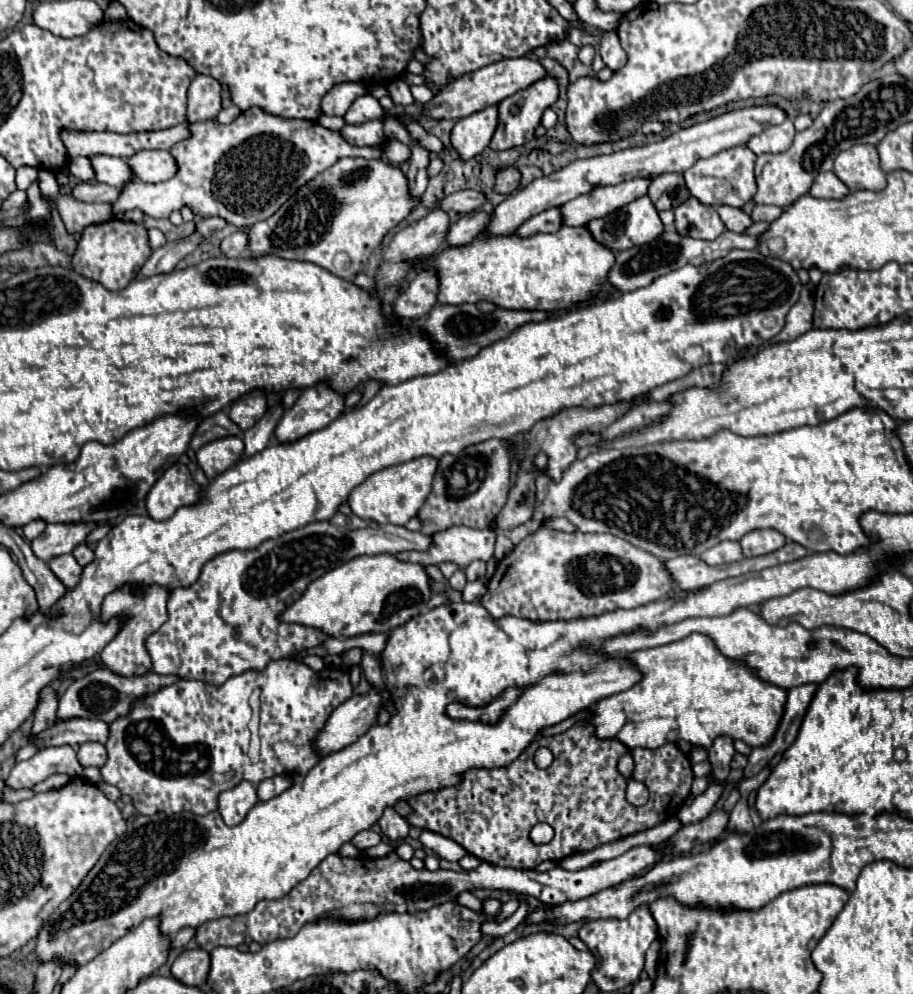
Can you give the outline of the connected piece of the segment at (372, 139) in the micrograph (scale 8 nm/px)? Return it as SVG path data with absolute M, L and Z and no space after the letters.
M370 121L370 123L362 123L362 127L342 127L340 135L350 143L350 145L358 145L358 147L376 147L382 149L386 135L382 131L382 121Z

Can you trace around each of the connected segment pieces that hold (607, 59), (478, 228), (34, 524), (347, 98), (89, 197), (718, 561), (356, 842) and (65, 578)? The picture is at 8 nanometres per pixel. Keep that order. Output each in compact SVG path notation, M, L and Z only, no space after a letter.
M602 33L600 39L600 55L604 59L604 63L612 69L618 71L620 67L626 65L626 53L620 45L620 39L616 33Z
M472 211L468 215L464 215L462 219L458 219L456 223L452 223L448 227L446 233L446 245L448 247L462 247L472 243L478 235L482 235L484 225L488 223L488 213L484 211Z
M36 519L36 521L30 521L28 525L24 525L22 527L22 531L24 531L24 537L28 539L28 541L32 541L32 539L36 539L42 531L46 529L46 521L42 521L42 519Z
M338 83L338 87L332 87L322 97L320 111L324 115L342 117L348 111L348 107L354 103L354 99L364 93L366 93L366 87L362 83Z
M80 183L70 189L70 197L82 203L114 203L118 199L116 187L106 187L106 183Z
M726 541L726 543L718 543L714 545L710 551L704 551L702 553L702 559L710 565L724 565L724 563L734 563L734 561L740 561L744 555L742 555L742 549L740 549L740 543L736 541Z
M368 829L368 831L360 831L358 835L354 835L350 843L352 843L356 849L364 851L364 849L368 849L368 847L374 847L374 845L378 845L380 841L382 841L382 837L380 837L378 833L374 833L372 829Z
M58 555L48 561L48 567L54 571L54 575L70 589L78 585L78 575L82 573L82 567L76 563L72 555Z

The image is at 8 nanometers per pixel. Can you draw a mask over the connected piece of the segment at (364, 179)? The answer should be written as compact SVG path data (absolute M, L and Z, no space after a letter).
M338 159L330 169L300 187L270 219L248 231L250 251L252 257L278 255L310 261L350 281L364 269L366 259L388 231L406 219L418 203L420 199L410 195L408 179L400 167L382 159Z

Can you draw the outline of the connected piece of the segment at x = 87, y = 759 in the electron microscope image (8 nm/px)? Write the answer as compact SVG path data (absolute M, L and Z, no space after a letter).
M84 743L78 749L78 761L82 767L102 767L106 763L106 747L102 743Z

